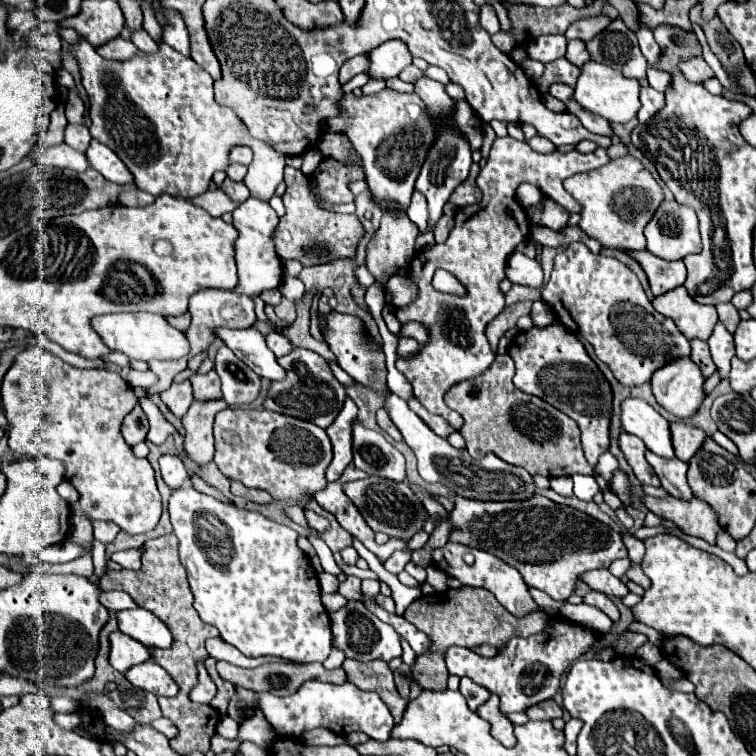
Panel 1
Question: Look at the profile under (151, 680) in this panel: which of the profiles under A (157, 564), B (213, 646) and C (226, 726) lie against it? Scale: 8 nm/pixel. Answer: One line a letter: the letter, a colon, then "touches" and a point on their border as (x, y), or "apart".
A: touches (168, 673)
B: apart
C: apart

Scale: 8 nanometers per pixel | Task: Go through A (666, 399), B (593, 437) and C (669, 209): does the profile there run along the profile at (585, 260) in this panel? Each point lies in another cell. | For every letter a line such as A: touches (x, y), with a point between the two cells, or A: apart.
A: touches (666, 363)
B: touches (568, 328)
C: apart

